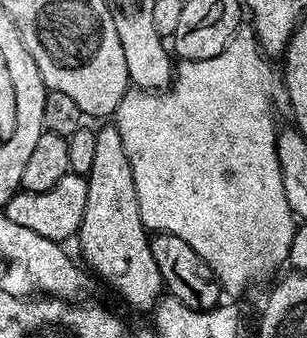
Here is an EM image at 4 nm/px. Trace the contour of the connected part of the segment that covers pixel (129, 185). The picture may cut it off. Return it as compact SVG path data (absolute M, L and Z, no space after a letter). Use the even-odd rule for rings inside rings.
M106 123L96 132L96 155L88 174L88 207L84 207L84 219L76 234L76 242L82 248L81 260L85 268L107 281L134 309L153 310L164 293L160 267L152 259L152 247L146 224L140 215L140 203L136 199L136 183L132 179L132 163L128 163L128 151L124 151L124 139L120 139L117 124Z

